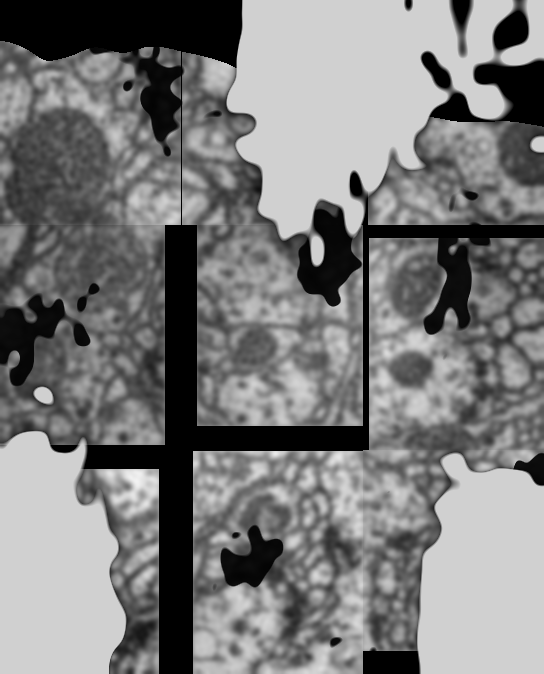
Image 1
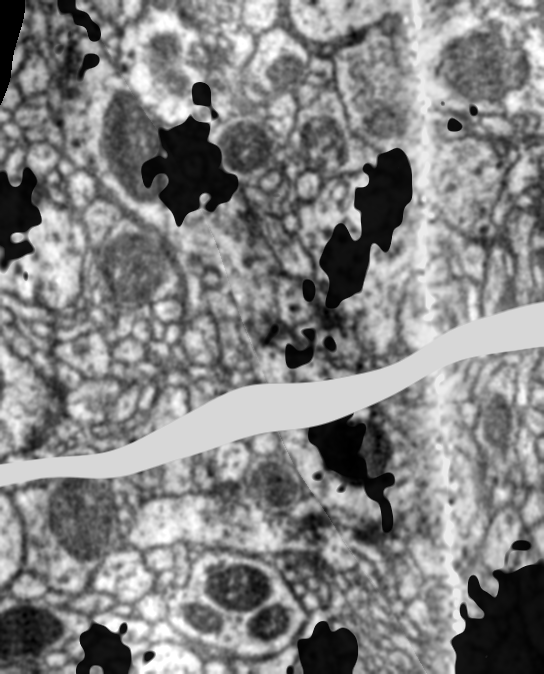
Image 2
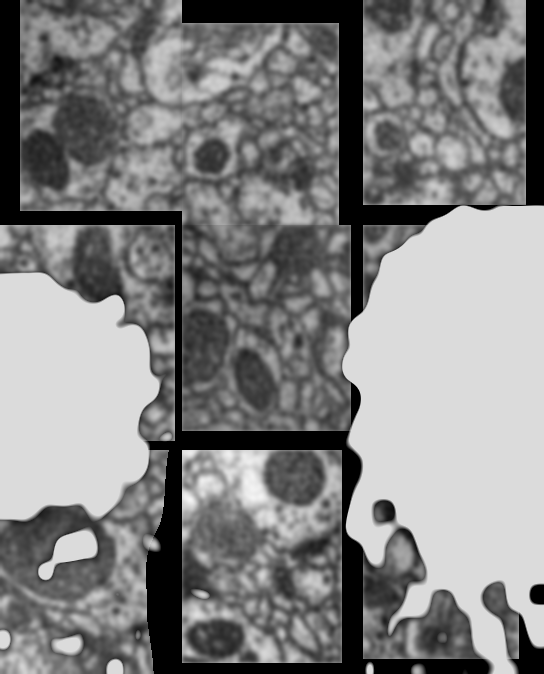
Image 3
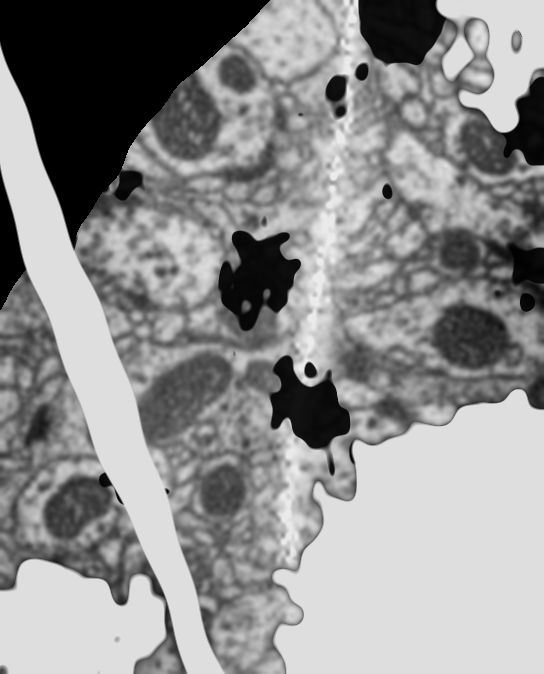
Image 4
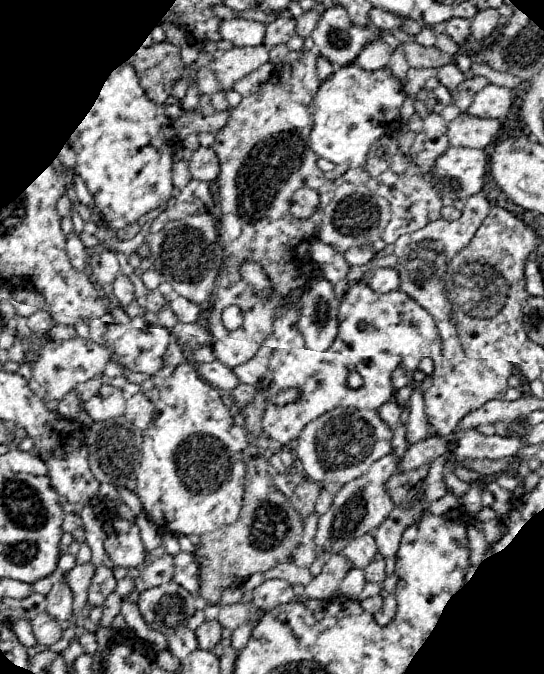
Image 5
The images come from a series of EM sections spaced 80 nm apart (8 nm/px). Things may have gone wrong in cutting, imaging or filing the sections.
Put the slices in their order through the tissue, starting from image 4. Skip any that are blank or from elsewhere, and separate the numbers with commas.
4, 2, 5, 3, 1

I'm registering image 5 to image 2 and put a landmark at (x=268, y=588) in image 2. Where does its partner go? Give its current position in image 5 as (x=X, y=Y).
(x=38, y=522)

